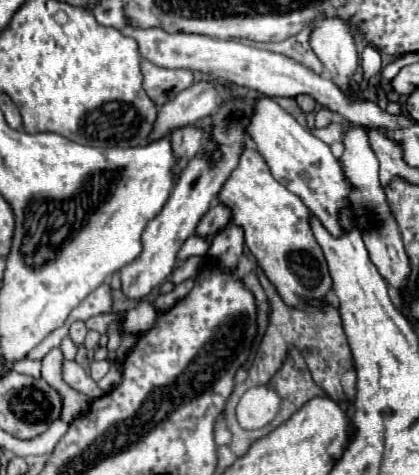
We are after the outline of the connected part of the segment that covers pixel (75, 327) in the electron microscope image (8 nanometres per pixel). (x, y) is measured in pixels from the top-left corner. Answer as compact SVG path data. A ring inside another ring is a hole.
M74 321L70 325L70 333L68 337L74 341L76 347L80 347L84 343L84 337L86 337L86 327L84 327L84 321Z

